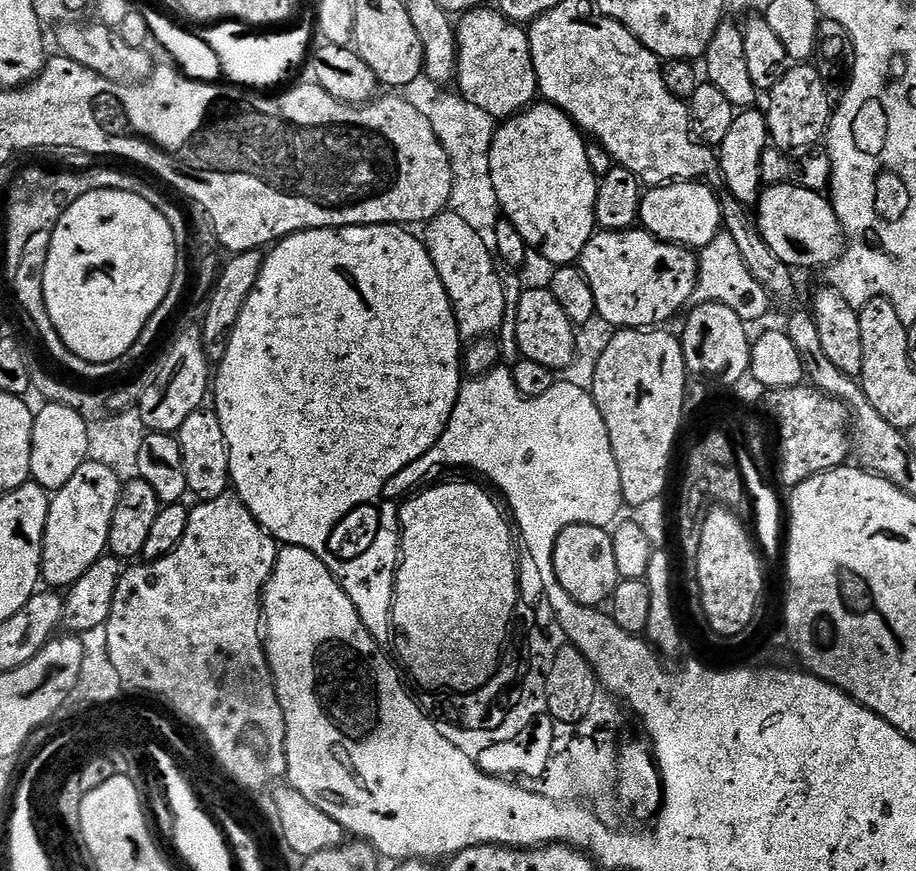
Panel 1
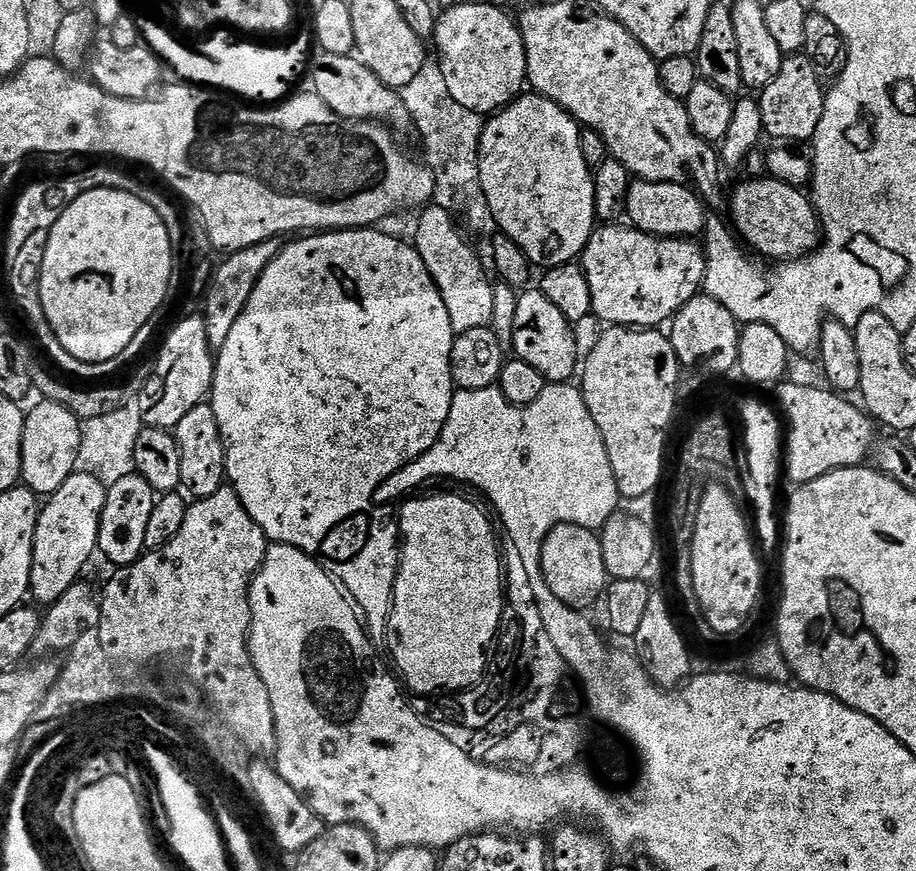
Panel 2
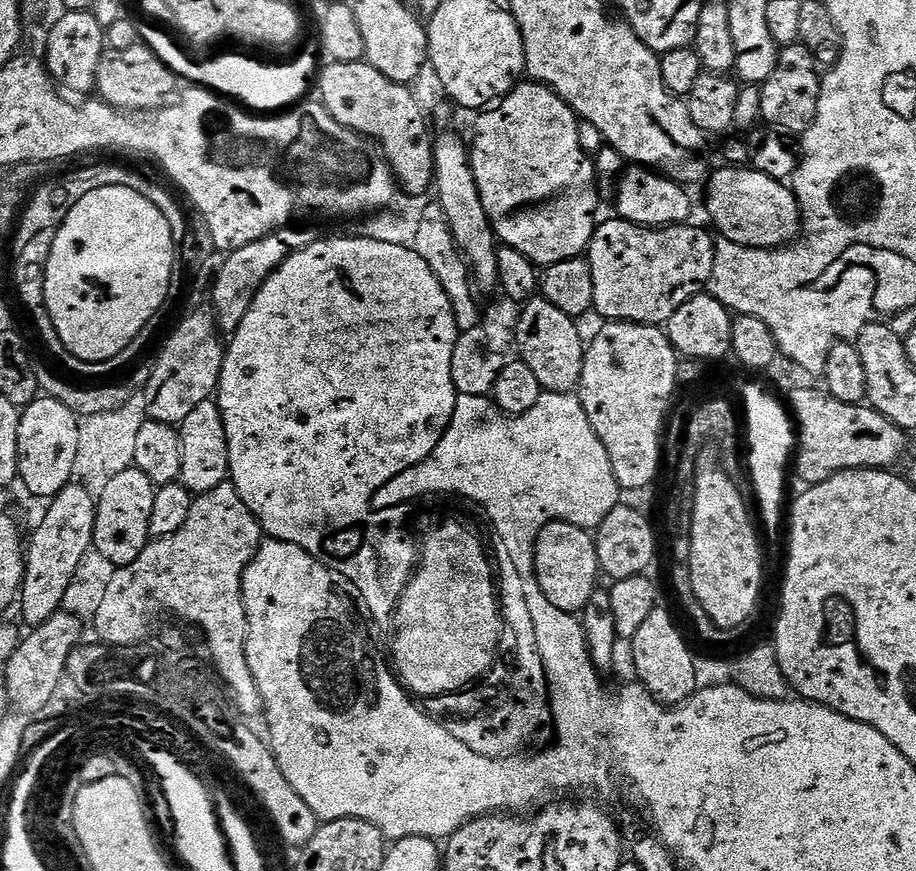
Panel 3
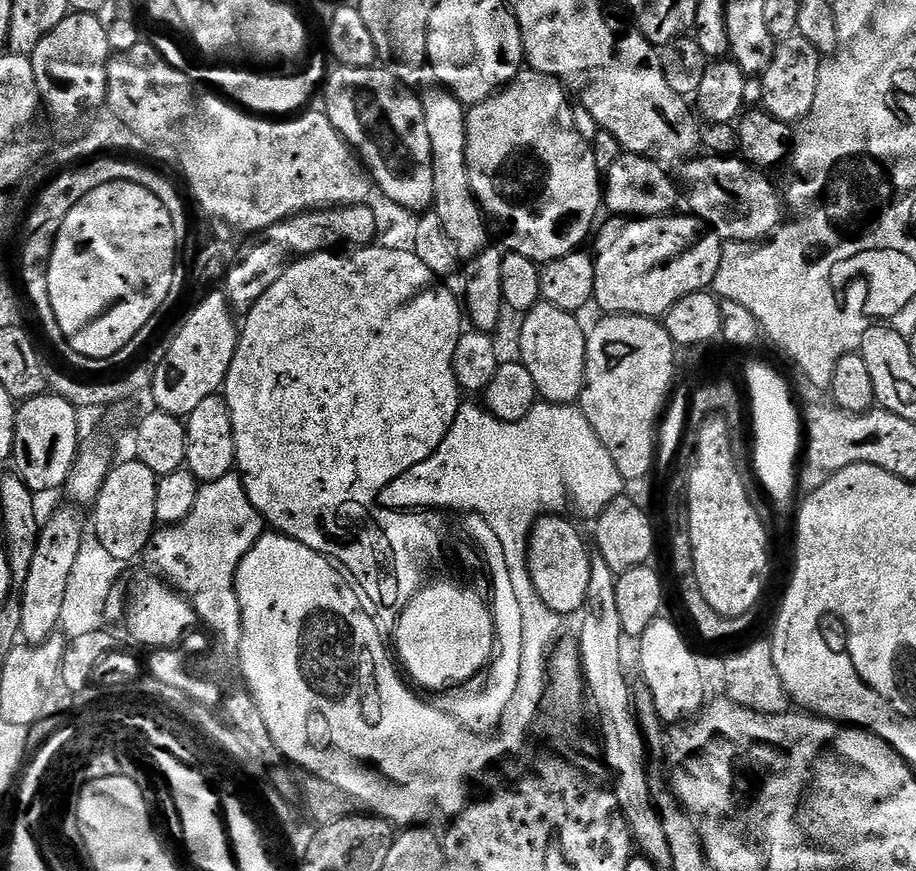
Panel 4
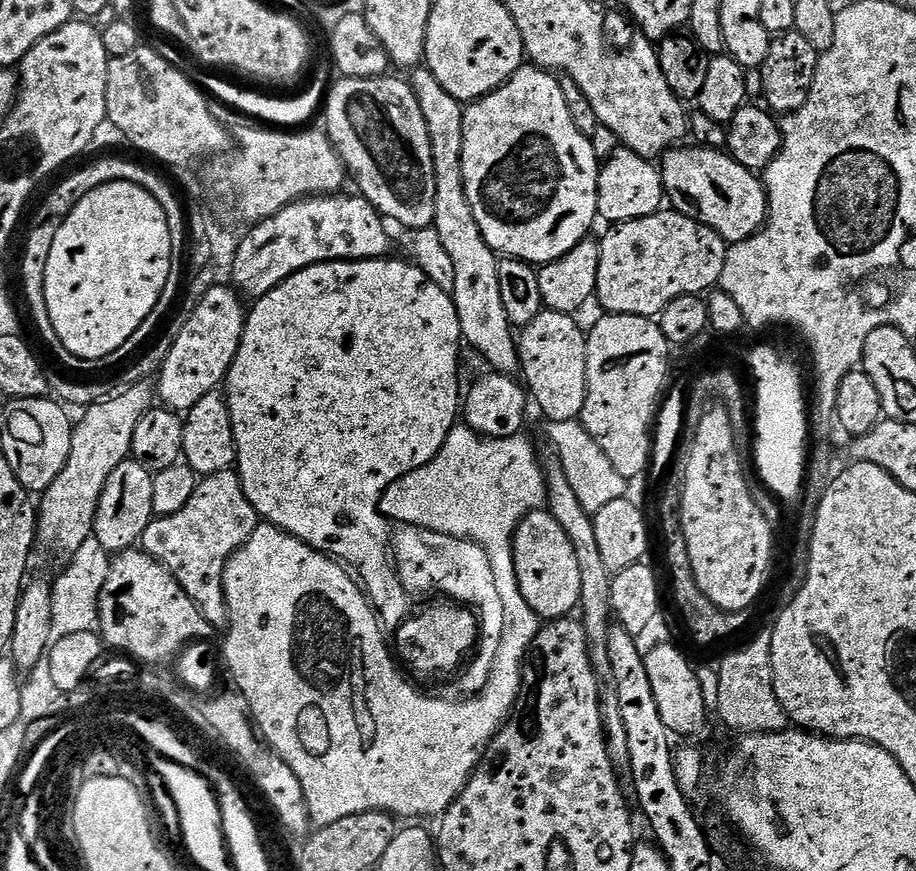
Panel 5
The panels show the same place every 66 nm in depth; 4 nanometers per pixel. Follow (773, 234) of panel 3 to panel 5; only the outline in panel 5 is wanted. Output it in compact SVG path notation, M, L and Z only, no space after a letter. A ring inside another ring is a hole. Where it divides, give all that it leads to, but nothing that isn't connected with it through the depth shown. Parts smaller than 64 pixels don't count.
M684 147L665 152L658 164L667 203L686 218L714 230L729 245L755 236L768 219L768 194L763 179L739 164L727 151L714 147Z

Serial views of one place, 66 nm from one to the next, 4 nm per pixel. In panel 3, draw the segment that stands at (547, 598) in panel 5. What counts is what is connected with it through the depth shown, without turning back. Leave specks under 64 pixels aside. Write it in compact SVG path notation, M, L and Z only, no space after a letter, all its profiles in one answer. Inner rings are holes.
M556 520L548 524L536 539L536 580L542 586L542 594L558 606L563 612L579 613L590 602L593 592L597 591L596 579L601 579L602 571L599 556L596 553L596 541L593 533L586 528L579 528L565 520Z

